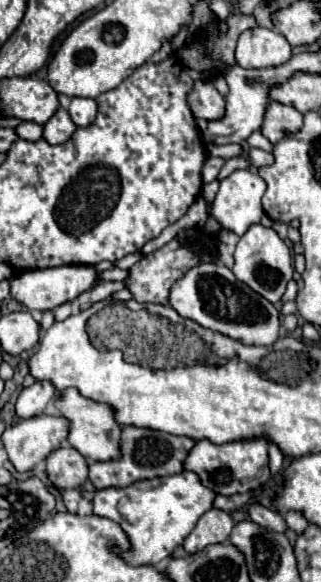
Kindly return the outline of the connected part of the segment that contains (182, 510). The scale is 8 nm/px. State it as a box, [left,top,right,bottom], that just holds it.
[93,471,215,565]

